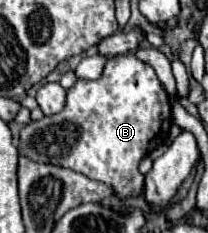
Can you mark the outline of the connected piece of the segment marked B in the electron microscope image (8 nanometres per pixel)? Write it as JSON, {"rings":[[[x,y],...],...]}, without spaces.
{"rings":[[[121,54],[121,56],[113,56],[113,58],[107,60],[107,66],[105,66],[103,76],[101,76],[99,80],[77,80],[75,86],[67,90],[67,104],[65,104],[65,108],[63,108],[59,114],[45,116],[45,118],[41,118],[41,120],[31,122],[29,126],[25,126],[25,128],[21,130],[21,146],[19,146],[19,152],[21,152],[23,156],[35,160],[35,162],[57,164],[57,166],[63,166],[63,168],[81,172],[81,174],[85,174],[85,176],[91,178],[91,180],[99,180],[99,182],[111,186],[111,188],[115,190],[115,196],[117,196],[119,200],[125,200],[125,198],[129,198],[129,196],[139,198],[139,196],[143,196],[143,176],[141,176],[141,172],[139,172],[137,166],[139,166],[141,158],[145,158],[151,150],[155,150],[157,146],[165,144],[167,134],[169,134],[169,128],[171,128],[171,106],[169,106],[169,96],[167,96],[165,88],[161,86],[161,82],[159,82],[155,70],[153,70],[151,66],[143,64],[141,60],[137,60],[135,54]]]}

